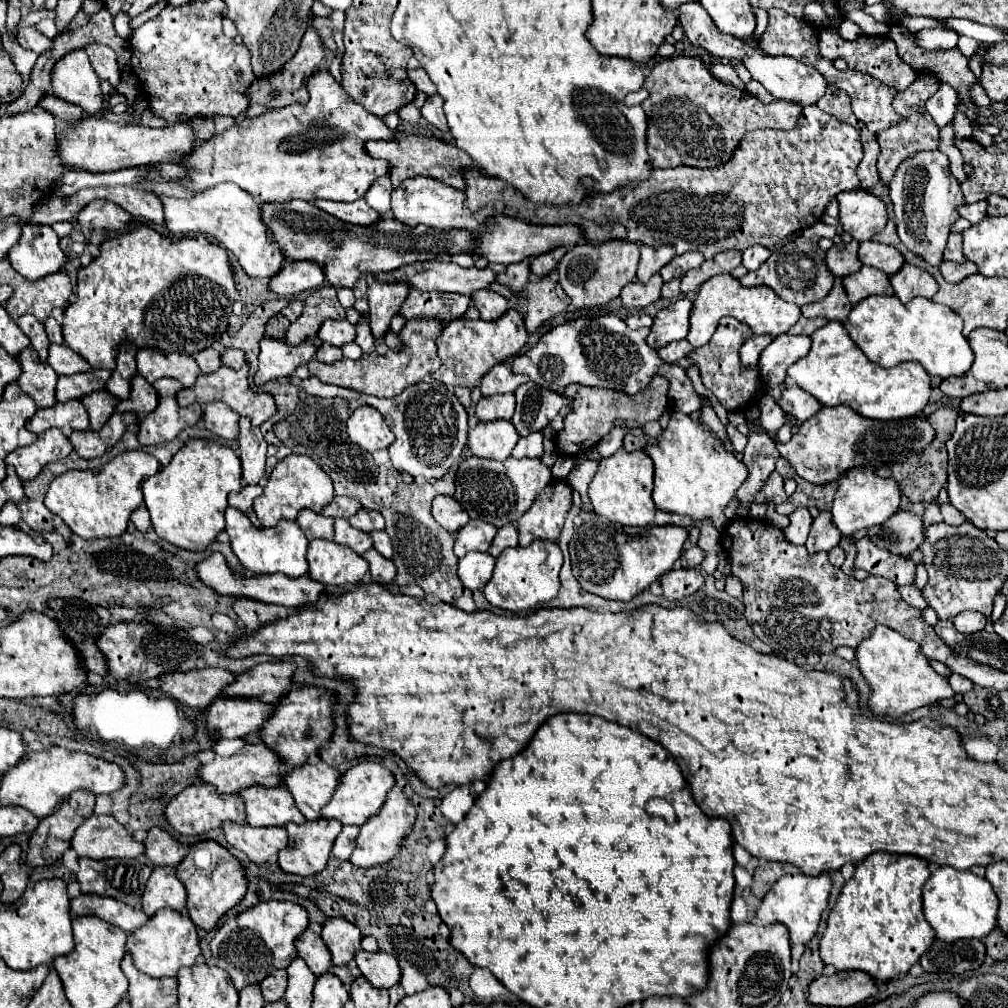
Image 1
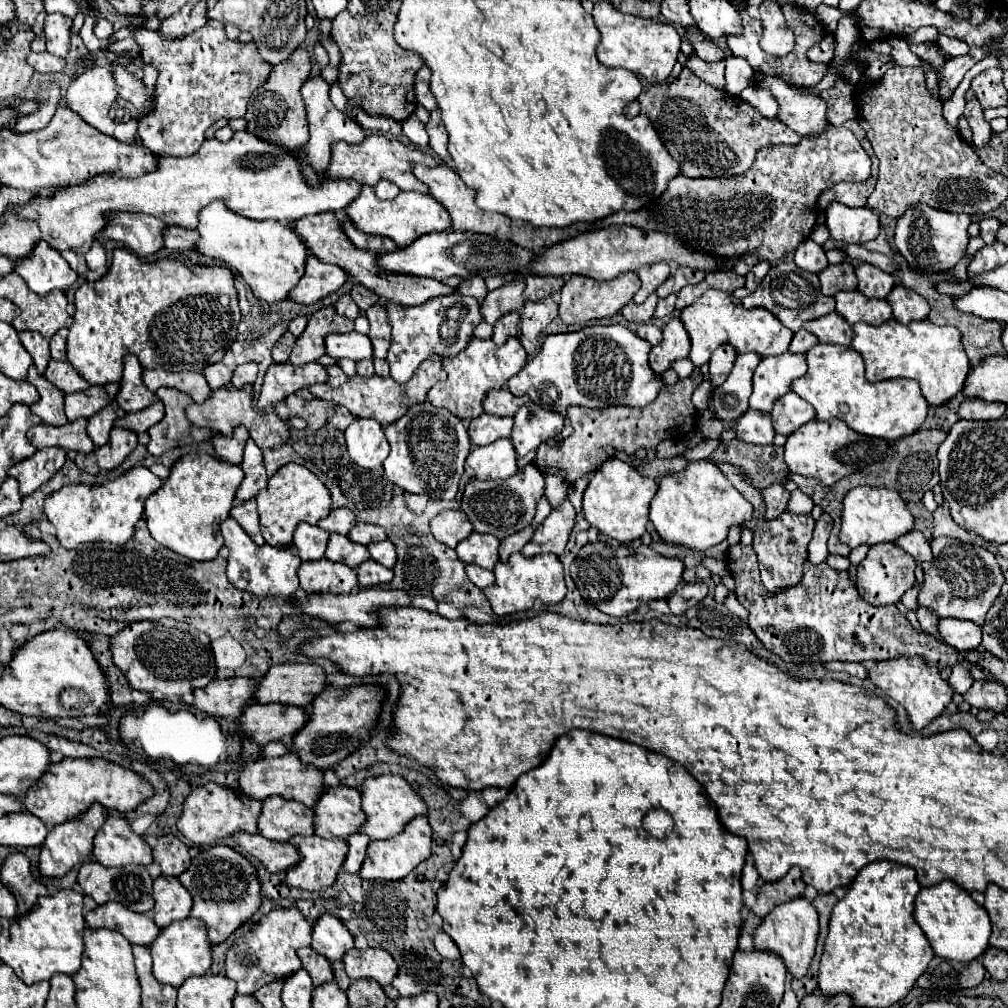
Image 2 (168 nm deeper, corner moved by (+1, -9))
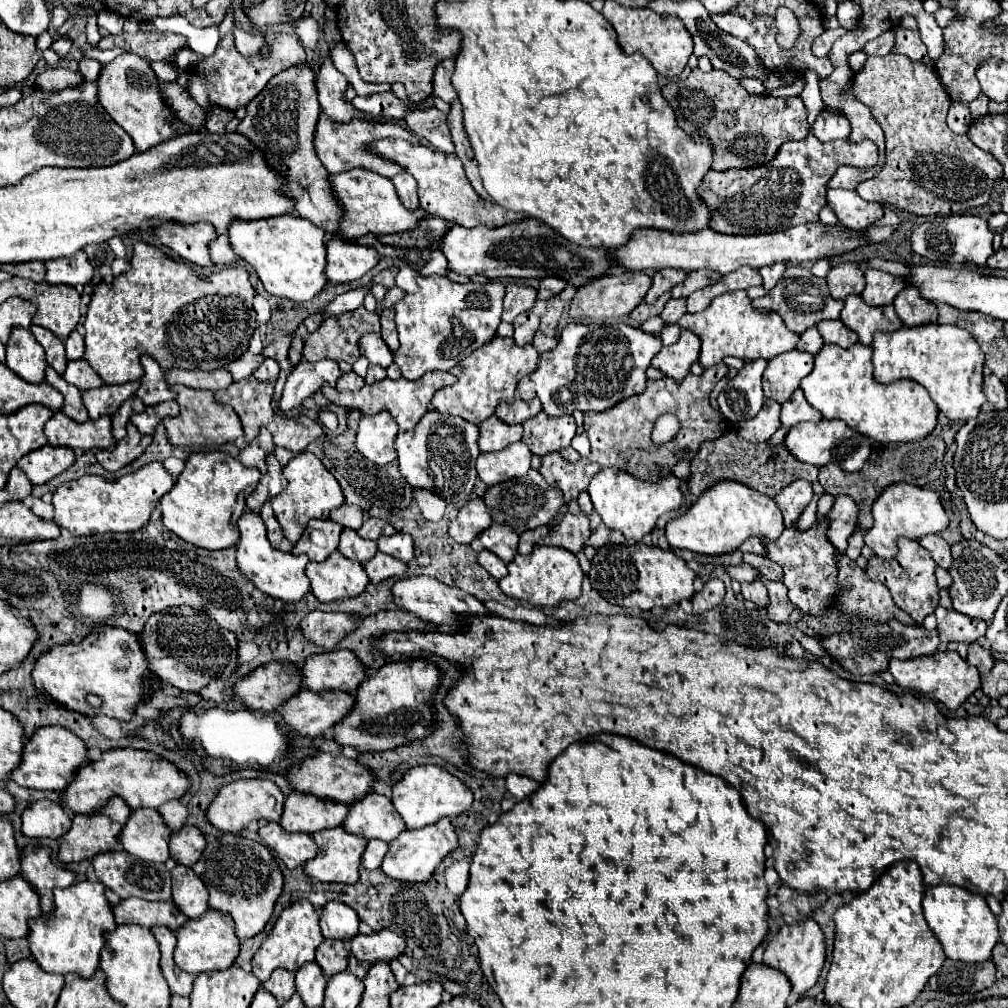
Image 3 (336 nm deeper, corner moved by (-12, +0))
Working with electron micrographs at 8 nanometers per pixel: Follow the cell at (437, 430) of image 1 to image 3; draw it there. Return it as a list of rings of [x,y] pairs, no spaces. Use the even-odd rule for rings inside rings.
[[[428,411],[418,427],[410,431],[400,431],[396,437],[398,465],[402,477],[420,489],[434,491],[448,503],[464,503],[472,493],[476,481],[476,457],[478,449],[478,427],[474,423],[466,423],[462,417],[442,415],[440,411]]]

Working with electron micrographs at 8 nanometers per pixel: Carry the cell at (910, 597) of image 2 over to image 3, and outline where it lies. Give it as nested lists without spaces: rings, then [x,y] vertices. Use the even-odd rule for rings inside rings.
[[[938,607],[934,611],[936,619],[938,619],[938,635],[942,643],[950,643],[950,641],[964,641],[964,643],[974,643],[974,641],[982,641],[986,635],[986,621],[982,619],[972,619],[968,615],[962,615],[954,609],[942,609]]]

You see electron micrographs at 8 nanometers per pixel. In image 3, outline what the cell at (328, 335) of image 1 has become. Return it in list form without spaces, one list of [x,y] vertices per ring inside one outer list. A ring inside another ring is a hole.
[[[380,333],[362,335],[360,351],[370,363],[376,363],[376,365],[382,365],[382,367],[388,367],[392,363],[392,351],[386,347]]]

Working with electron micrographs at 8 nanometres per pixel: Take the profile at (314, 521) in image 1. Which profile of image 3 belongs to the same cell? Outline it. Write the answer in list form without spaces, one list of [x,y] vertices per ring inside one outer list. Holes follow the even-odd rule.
[[[312,519],[304,529],[300,541],[294,545],[292,553],[306,553],[310,561],[324,561],[338,547],[338,537],[342,533],[342,525],[330,519]]]

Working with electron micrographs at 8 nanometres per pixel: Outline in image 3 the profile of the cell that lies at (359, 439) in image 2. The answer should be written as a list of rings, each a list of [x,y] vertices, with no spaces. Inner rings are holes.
[[[380,411],[376,415],[362,415],[356,435],[356,447],[372,463],[386,465],[396,459],[394,439],[398,431],[400,429],[388,411]]]

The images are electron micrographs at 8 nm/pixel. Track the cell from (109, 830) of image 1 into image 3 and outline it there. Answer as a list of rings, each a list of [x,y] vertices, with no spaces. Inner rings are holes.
[[[134,809],[120,831],[120,843],[124,851],[134,857],[164,863],[170,857],[170,833],[172,831],[160,819],[160,813],[156,809]]]

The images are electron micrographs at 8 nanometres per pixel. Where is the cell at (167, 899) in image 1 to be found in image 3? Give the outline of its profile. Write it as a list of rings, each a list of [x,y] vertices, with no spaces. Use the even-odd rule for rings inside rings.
[[[176,865],[172,871],[172,899],[178,909],[194,919],[208,909],[208,891],[200,877],[186,865]]]

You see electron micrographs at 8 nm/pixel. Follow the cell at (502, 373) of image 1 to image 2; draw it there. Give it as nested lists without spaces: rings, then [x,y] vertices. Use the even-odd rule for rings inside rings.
[[[501,390],[501,392],[489,392],[489,396],[485,398],[483,410],[491,416],[509,416],[513,418],[517,414],[517,410],[521,406],[525,406],[529,402],[527,396],[511,396],[509,390]]]

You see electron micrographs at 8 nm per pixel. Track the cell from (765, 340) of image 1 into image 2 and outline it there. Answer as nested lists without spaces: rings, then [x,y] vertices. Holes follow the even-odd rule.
[[[751,352],[745,356],[737,356],[735,366],[725,380],[713,394],[713,410],[721,422],[731,422],[743,416],[749,410],[749,396],[751,396],[751,376],[761,362],[759,356]]]

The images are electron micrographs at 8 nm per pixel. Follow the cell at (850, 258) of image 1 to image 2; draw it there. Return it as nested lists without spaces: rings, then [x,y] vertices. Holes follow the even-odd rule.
[[[829,264],[823,272],[819,272],[821,292],[825,296],[835,296],[841,290],[855,290],[857,278],[851,264]]]

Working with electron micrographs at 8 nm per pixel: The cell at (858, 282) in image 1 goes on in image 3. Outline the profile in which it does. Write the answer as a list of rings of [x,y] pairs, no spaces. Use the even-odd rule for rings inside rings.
[[[850,295],[846,299],[846,305],[842,309],[842,323],[846,323],[848,329],[856,331],[860,337],[860,343],[870,345],[876,331],[898,331],[902,327],[902,321],[898,319],[894,305],[890,307],[870,307],[864,303],[862,295]]]

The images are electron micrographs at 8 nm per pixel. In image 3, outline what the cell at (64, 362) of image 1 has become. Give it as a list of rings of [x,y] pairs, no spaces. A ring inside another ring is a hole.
[[[78,359],[76,361],[68,361],[64,379],[70,385],[76,385],[80,391],[86,391],[86,389],[92,389],[92,387],[100,387],[102,385],[102,379],[94,373],[94,369],[84,359],[80,359],[80,361]]]

